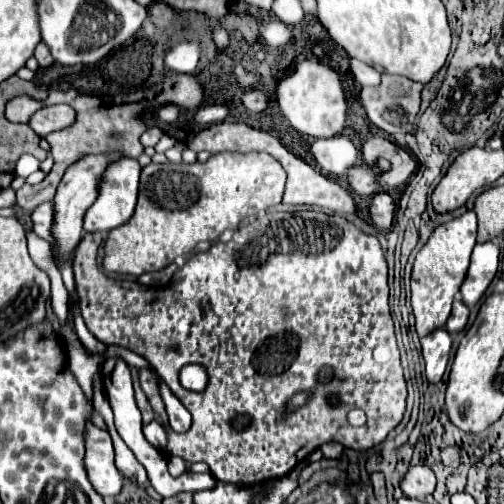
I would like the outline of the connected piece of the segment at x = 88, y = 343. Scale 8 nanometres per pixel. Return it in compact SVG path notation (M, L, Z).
M78 313L74 314L74 325L76 333L80 341L86 348L93 354L103 355L105 351L105 345L96 339L87 329L82 316Z

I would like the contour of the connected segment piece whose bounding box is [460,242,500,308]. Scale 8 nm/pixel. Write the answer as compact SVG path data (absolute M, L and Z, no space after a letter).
M492 242L474 246L468 274L460 286L462 302L466 302L468 308L472 308L482 298L486 288L490 286L498 270L498 256L500 256L500 248Z

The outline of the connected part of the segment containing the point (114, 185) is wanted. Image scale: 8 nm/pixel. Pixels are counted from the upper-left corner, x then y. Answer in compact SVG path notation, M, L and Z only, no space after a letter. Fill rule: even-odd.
M124 158L122 162L116 162L114 166L108 168L108 172L104 174L104 184L100 188L98 200L88 208L88 212L84 216L84 230L86 232L102 231L108 233L112 228L130 220L130 216L134 214L136 198L138 198L140 172L142 172L142 166L134 158Z

